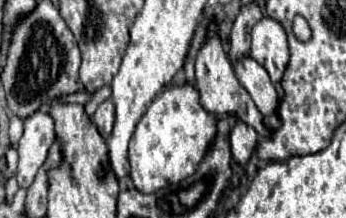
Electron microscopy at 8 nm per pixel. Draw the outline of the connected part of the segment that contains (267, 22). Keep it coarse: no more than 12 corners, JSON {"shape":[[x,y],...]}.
{"shape":[[278,21],[254,25],[250,57],[282,81],[288,41]]}

